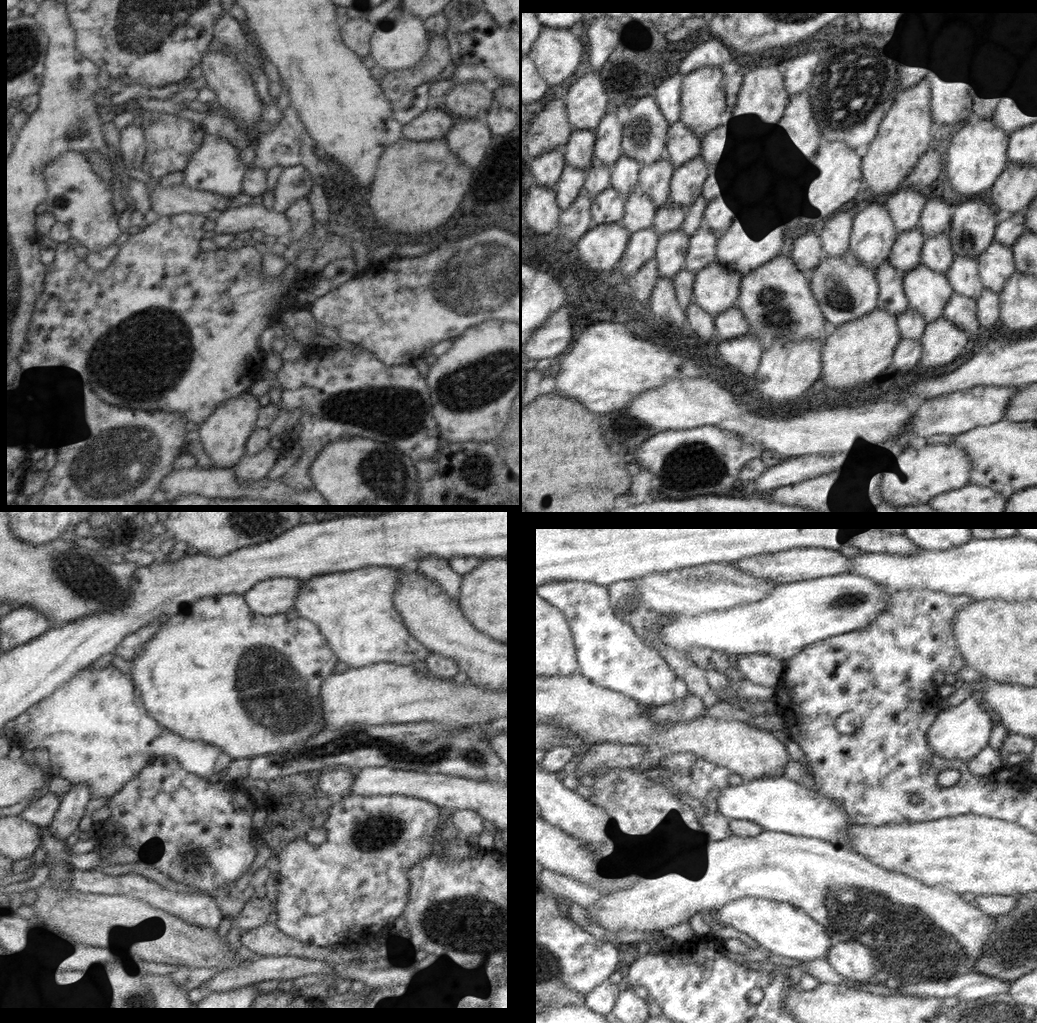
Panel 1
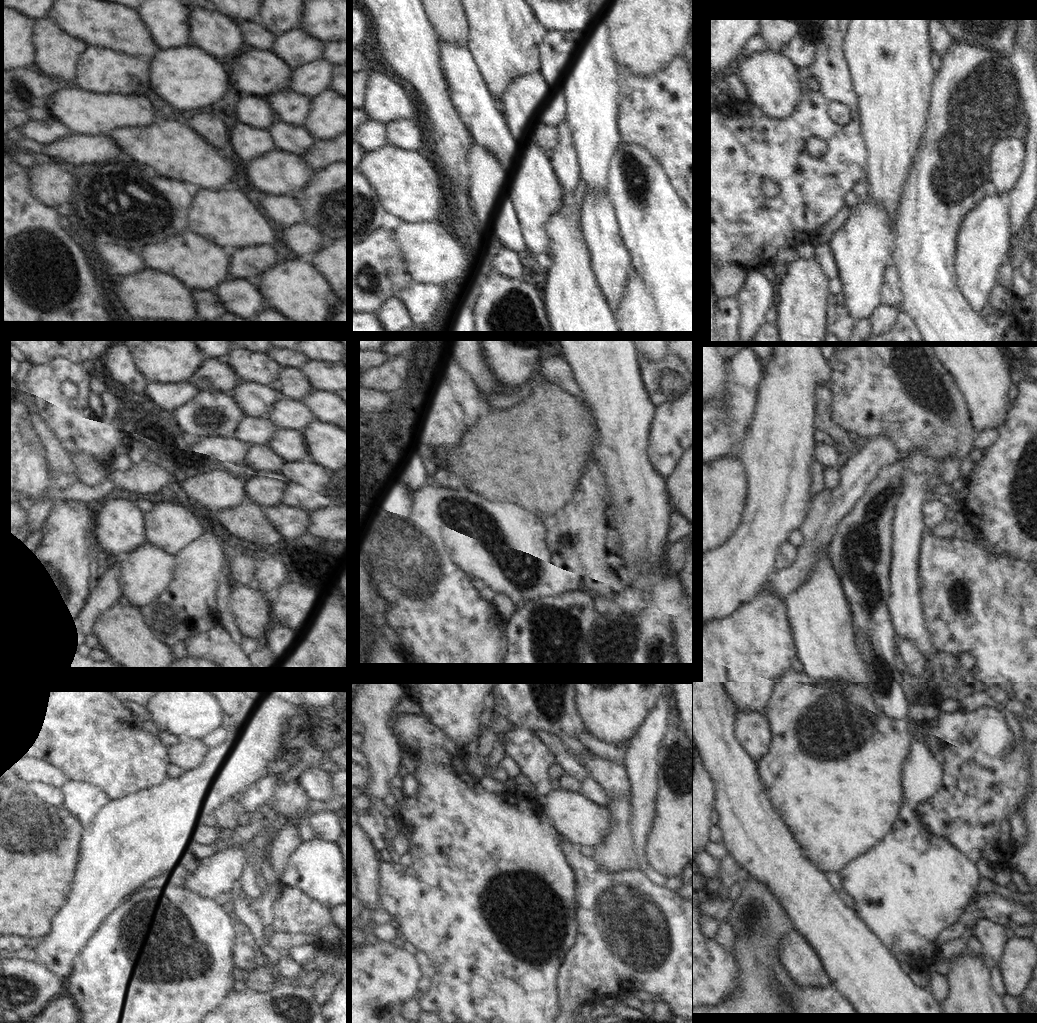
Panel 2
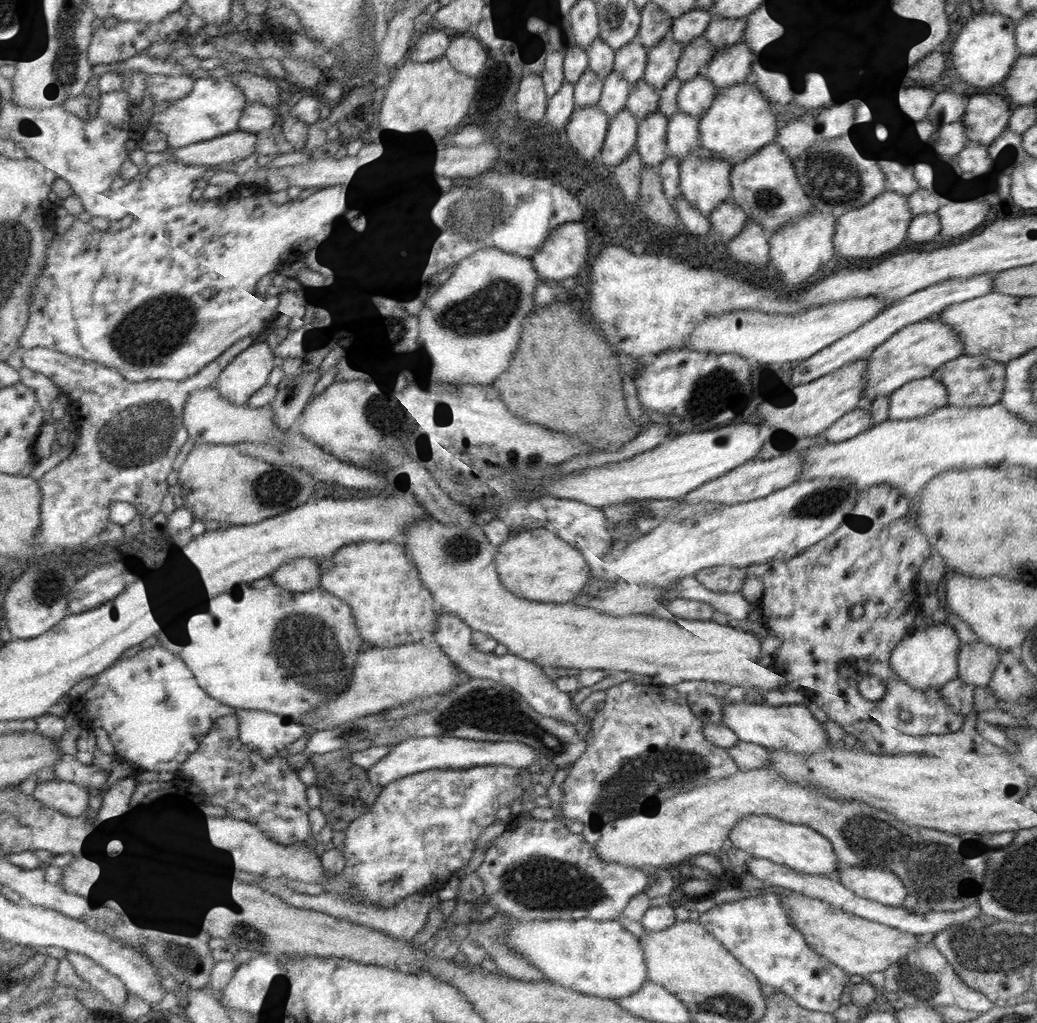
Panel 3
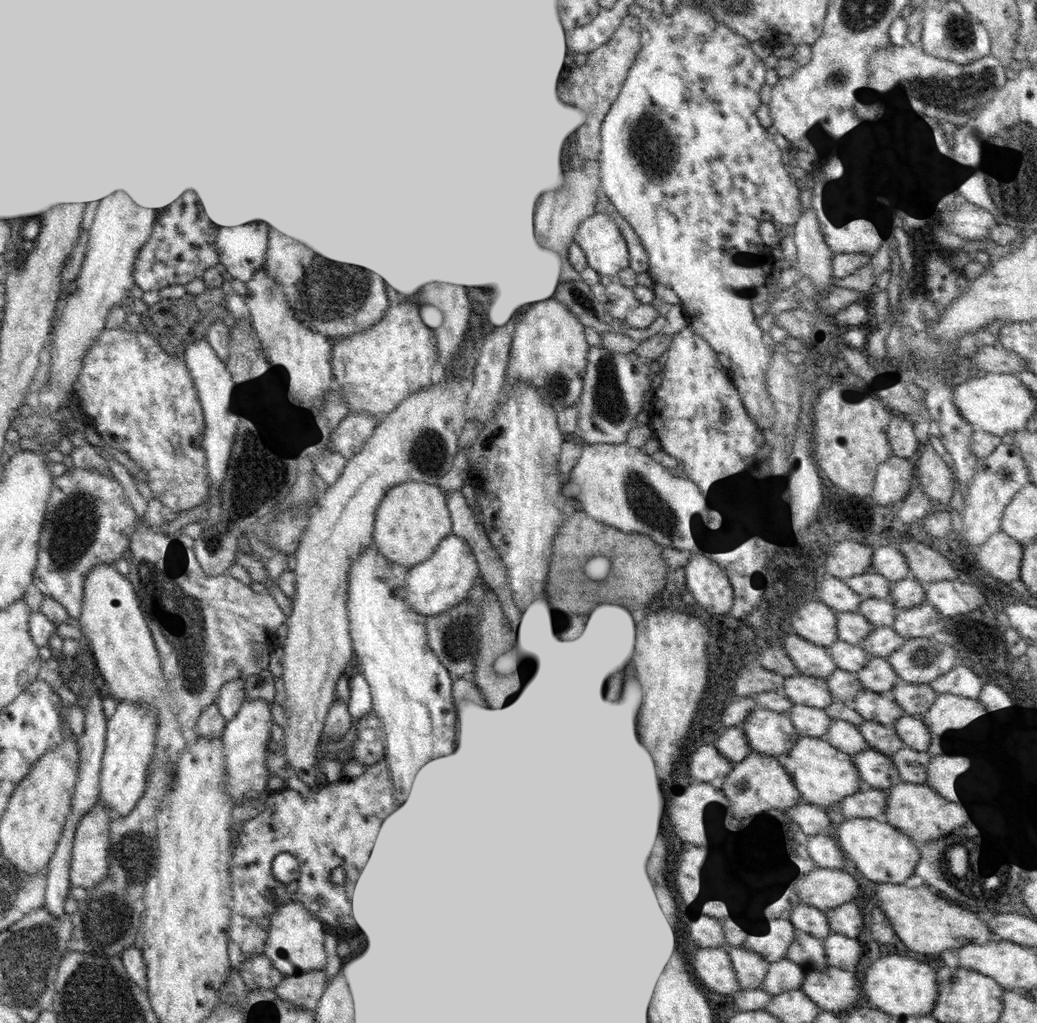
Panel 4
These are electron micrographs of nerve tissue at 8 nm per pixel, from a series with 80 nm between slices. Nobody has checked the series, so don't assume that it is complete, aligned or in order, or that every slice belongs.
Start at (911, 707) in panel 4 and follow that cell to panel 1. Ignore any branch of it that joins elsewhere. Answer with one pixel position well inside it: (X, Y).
(682, 145)

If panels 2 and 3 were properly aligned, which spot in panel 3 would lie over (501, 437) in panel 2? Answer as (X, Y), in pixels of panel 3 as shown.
(590, 372)

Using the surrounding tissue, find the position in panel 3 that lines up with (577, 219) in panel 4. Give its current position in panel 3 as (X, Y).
(221, 398)

